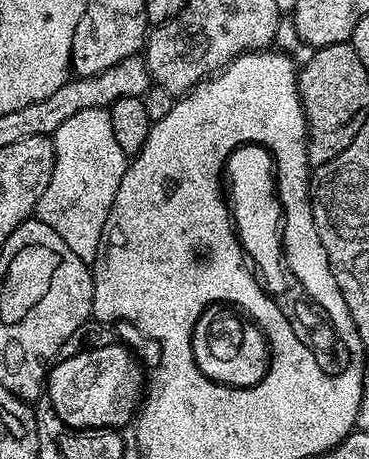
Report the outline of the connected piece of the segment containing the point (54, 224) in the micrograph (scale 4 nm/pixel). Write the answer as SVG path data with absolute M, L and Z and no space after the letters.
M85 108L85 112L77 112L69 116L65 124L61 124L53 135L55 144L55 163L53 176L49 176L49 185L41 192L41 200L37 204L34 217L49 224L61 240L82 262L91 264L99 255L101 236L105 228L105 220L109 220L109 212L113 208L113 196L117 196L117 188L121 184L121 176L125 176L129 155L121 152L121 147L113 137L113 120L110 109Z

